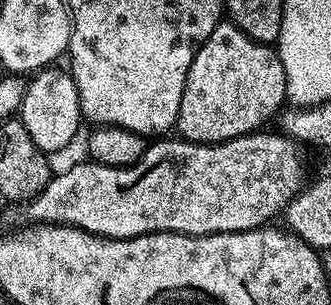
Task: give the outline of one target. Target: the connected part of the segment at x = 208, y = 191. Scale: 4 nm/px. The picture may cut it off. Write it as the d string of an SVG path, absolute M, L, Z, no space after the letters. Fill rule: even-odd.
M269 129L255 131L251 135L240 135L226 143L188 143L186 139L180 137L161 137L150 142L140 161L130 167L108 167L102 163L84 161L85 163L77 163L74 167L67 168L66 171L58 170L43 189L43 193L28 204L27 211L34 215L32 218L36 222L60 223L66 227L78 227L93 235L102 235L108 239L130 239L140 235L156 235L158 231L173 231L176 235L218 235L221 231L252 231L255 227L266 226L280 211L282 214L306 186L305 163L301 160L300 150L302 151L302 148L297 140L290 139L284 133L272 135Z

